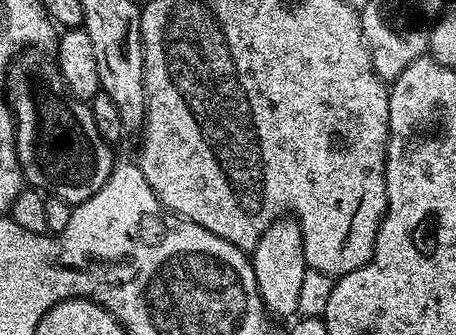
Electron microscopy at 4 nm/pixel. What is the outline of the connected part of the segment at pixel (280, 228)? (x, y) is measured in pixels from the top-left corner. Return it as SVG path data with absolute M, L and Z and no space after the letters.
M294 218L274 220L269 230L261 234L249 259L253 266L253 274L257 278L257 290L259 297L263 299L264 308L275 318L291 315L294 317L298 313L301 282L304 281L308 271L307 259L303 253L303 232L299 229L298 220Z

